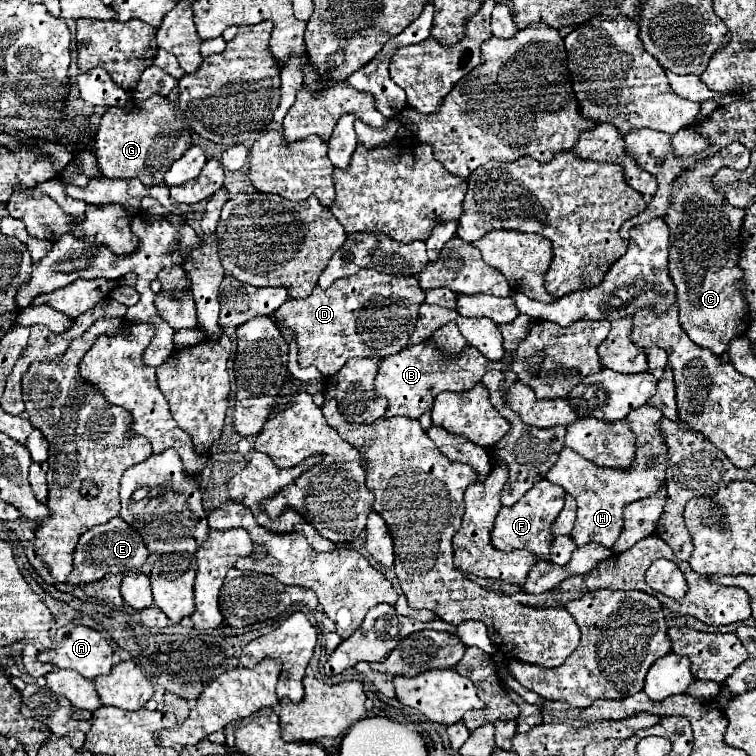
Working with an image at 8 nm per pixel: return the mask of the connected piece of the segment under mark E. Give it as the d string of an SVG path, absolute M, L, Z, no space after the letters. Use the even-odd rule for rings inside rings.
M113 518L107 524L95 526L87 530L77 544L75 550L75 562L73 562L73 572L67 576L67 584L89 584L97 582L107 574L131 574L133 570L141 568L149 556L149 550L143 542L143 538L129 526L125 524L123 518Z

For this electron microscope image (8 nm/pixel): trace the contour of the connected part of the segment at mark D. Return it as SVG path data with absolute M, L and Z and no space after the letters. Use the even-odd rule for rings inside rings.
M365 268L355 276L335 280L327 290L315 286L309 298L289 298L277 310L277 320L295 332L299 366L315 366L325 378L329 378L339 372L349 358L383 358L403 350L415 330L423 300L425 292L419 288L417 278L389 276Z

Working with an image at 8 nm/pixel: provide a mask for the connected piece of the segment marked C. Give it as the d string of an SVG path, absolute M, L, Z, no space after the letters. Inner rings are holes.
M729 144L713 156L697 160L675 178L671 208L663 216L671 232L669 274L677 286L679 322L687 336L713 354L723 354L735 336L745 336L751 316L743 296L743 270L739 268L739 230L745 208L729 206L725 196L715 190L713 176L719 168L743 170L749 164L749 152L743 144Z

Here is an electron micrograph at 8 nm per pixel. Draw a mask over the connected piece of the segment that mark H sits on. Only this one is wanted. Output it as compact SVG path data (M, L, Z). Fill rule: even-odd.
M649 404L633 410L627 420L631 430L637 438L637 456L635 464L627 470L617 468L601 468L571 448L563 448L559 454L559 460L553 464L553 468L547 472L547 480L553 484L559 484L567 494L571 494L577 500L577 520L575 528L571 532L577 546L585 546L589 542L597 542L605 548L611 548L615 540L619 538L623 530L623 508L639 498L651 496L665 484L665 466L667 466L667 446L663 442L663 436L659 434L657 422L663 418L661 412L655 412Z

